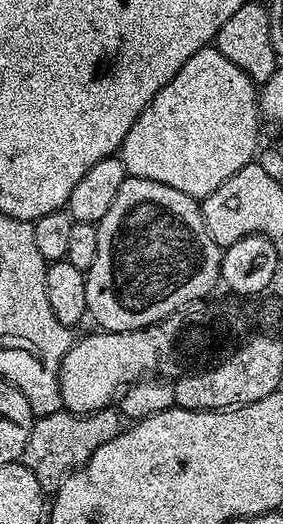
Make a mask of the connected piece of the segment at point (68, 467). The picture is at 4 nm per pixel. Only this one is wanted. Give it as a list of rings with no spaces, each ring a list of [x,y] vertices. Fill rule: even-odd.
[[[60,409],[51,415],[37,416],[21,462],[28,469],[32,469],[32,474],[36,476],[36,481],[40,481],[43,492],[53,492],[69,475],[83,467],[92,457],[92,453],[100,449],[100,445],[112,441],[112,437],[118,435],[118,419],[120,420],[119,412],[114,409],[93,411],[87,415],[75,415],[73,411]]]

